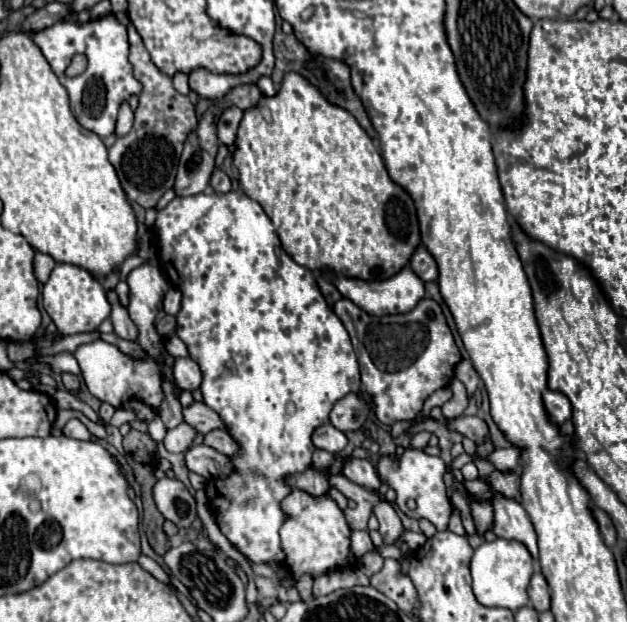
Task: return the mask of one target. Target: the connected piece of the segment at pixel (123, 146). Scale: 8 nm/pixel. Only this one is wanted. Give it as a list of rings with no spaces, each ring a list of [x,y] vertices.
[[[130,23],[126,29],[128,29],[128,43],[130,43],[130,63],[132,63],[134,77],[142,85],[142,93],[138,95],[138,109],[134,111],[134,125],[130,133],[118,137],[116,143],[108,149],[108,155],[128,199],[148,209],[148,207],[156,207],[162,193],[174,185],[176,167],[178,167],[178,159],[180,159],[186,135],[190,129],[196,127],[198,119],[188,95],[178,93],[172,85],[172,77],[162,75],[162,71],[154,67],[150,53],[146,51],[142,37],[136,33],[134,25]]]

